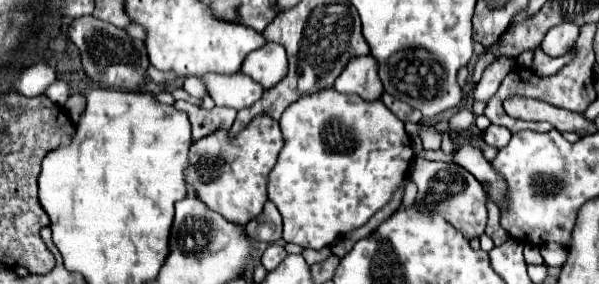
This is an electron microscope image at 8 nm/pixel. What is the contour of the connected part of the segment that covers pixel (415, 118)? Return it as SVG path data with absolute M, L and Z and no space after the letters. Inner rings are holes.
M382 93L382 103L400 119L400 121L404 121L404 123L420 123L422 121L422 113L420 111L412 111L412 107L410 105L404 105L402 101L398 101L398 99L394 99L394 97L390 97L388 93Z

